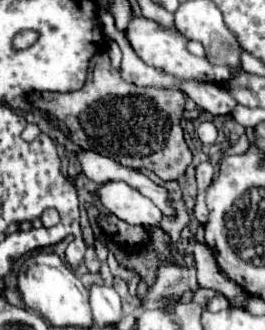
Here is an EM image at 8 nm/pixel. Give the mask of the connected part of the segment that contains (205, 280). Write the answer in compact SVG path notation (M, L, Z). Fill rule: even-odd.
M197 243L195 263L197 263L197 279L199 279L201 287L221 291L227 299L235 299L241 293L241 287L235 281L231 281L229 277L225 277L225 273L221 273L221 269L207 245Z

